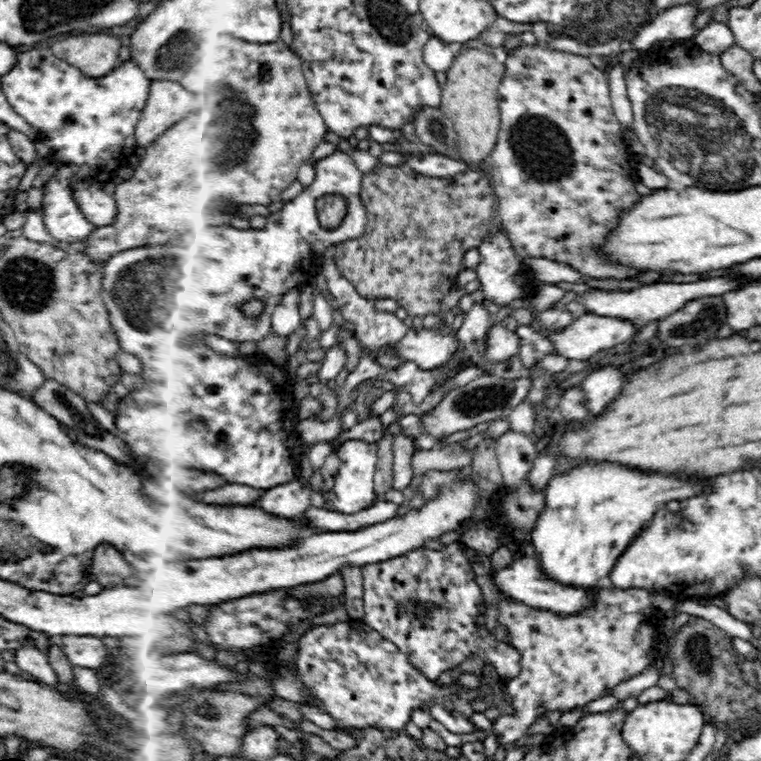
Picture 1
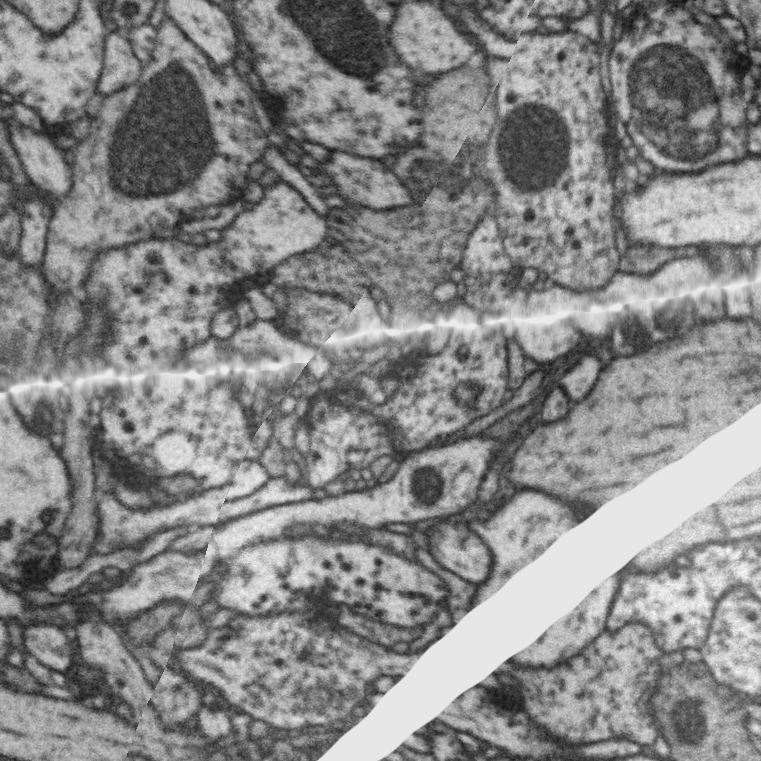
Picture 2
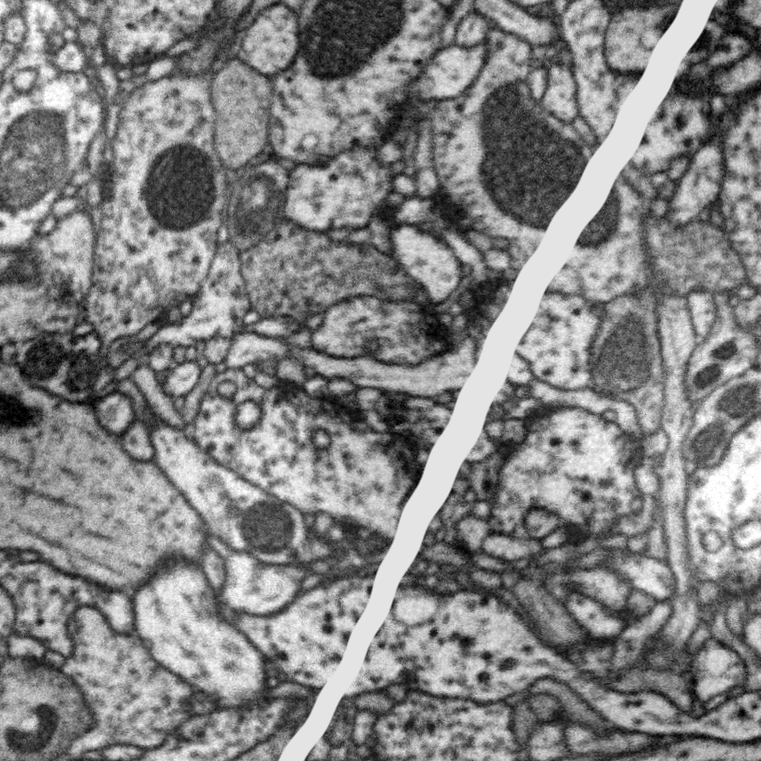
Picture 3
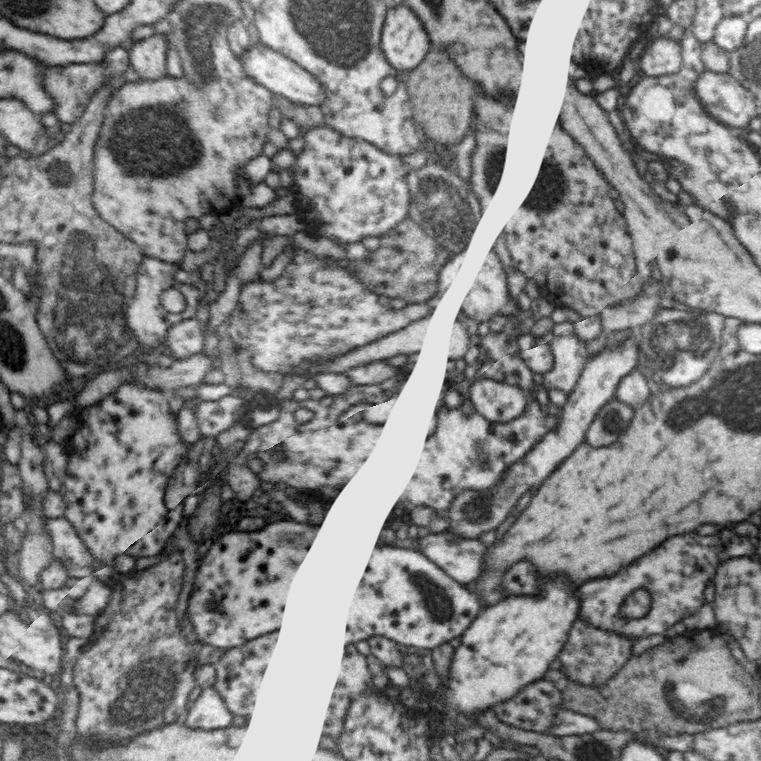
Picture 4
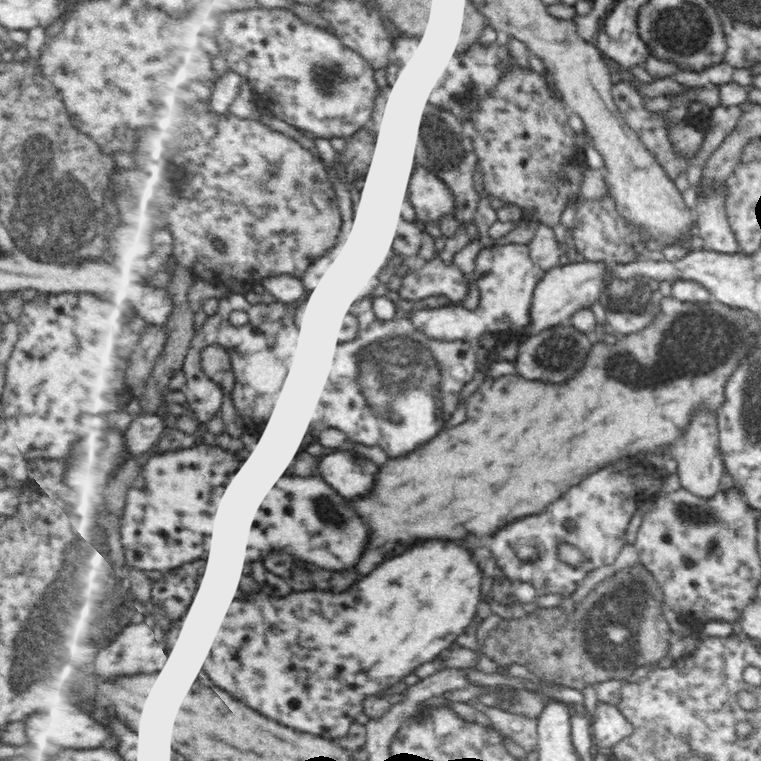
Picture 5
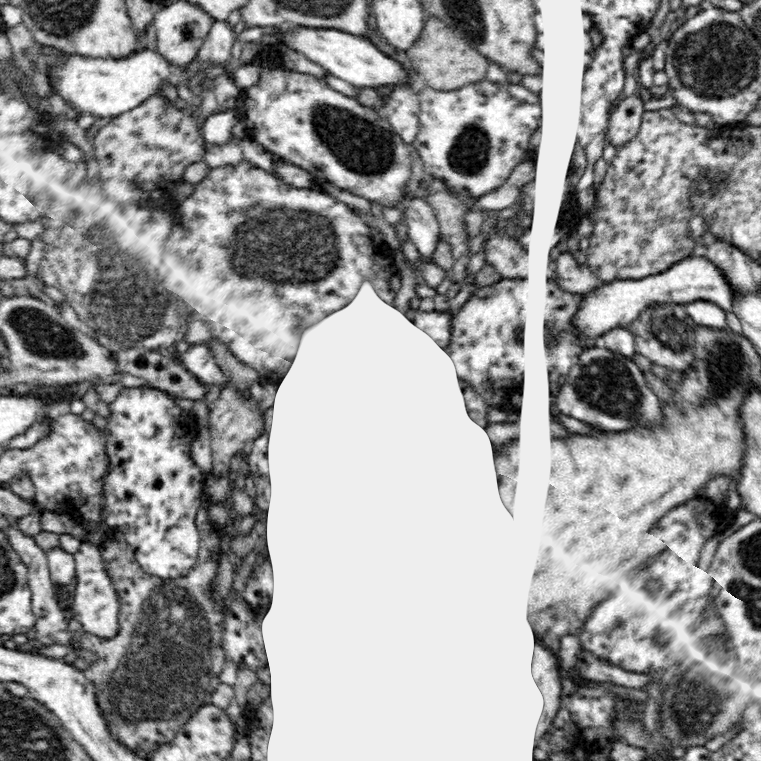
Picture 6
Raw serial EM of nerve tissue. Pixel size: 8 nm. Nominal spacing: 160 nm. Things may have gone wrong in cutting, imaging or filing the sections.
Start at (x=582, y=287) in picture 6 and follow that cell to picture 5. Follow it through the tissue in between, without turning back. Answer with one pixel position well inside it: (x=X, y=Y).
(x=545, y=250)

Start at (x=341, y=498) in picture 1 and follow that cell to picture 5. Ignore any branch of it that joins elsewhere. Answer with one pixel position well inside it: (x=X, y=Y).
(x=392, y=371)

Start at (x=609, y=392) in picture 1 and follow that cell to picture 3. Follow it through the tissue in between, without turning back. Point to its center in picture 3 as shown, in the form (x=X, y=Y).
(x=114, y=413)

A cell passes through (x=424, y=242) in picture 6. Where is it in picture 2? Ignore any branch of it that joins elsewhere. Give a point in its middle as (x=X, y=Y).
(x=488, y=274)

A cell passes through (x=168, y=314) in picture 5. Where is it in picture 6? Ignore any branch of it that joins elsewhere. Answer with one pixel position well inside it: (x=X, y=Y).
(x=160, y=370)

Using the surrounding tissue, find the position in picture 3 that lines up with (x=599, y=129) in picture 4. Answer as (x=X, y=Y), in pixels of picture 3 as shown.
(x=122, y=123)

